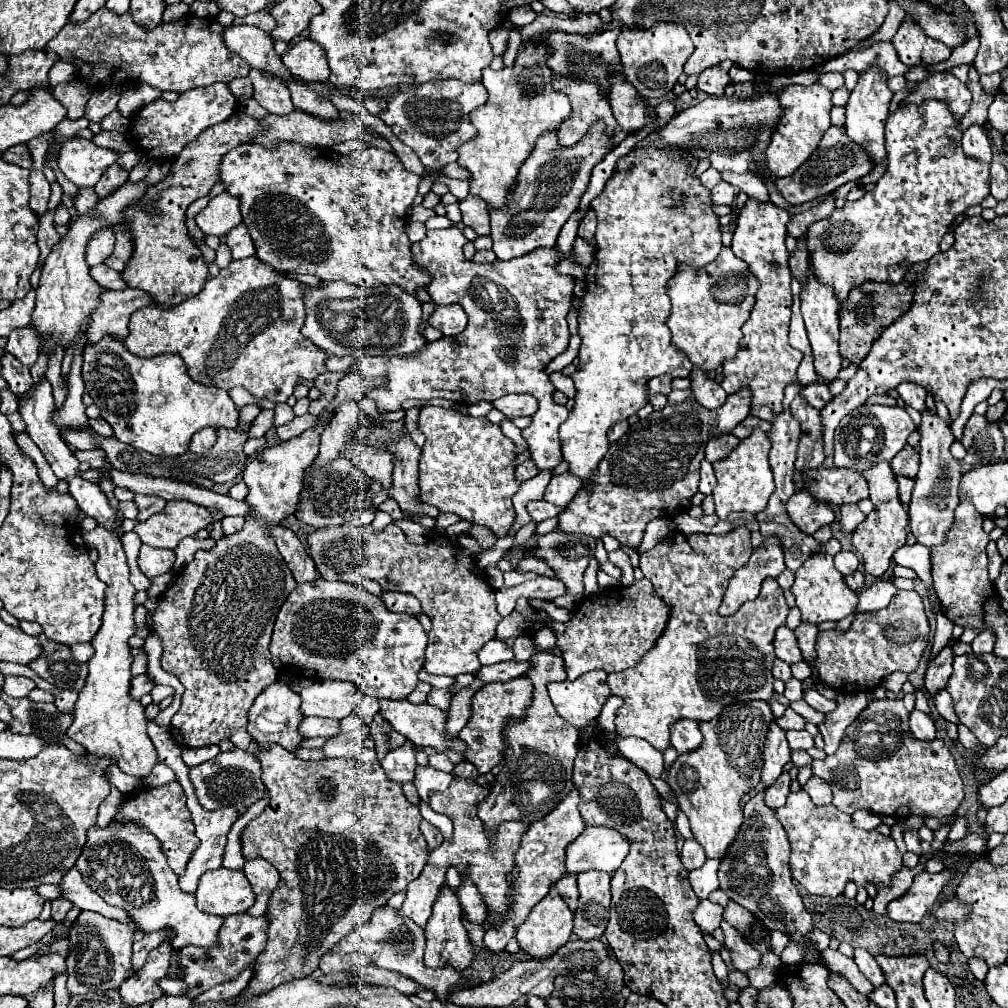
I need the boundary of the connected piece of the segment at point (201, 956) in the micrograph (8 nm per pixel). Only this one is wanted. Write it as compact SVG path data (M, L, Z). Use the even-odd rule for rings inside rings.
M237 913L225 917L221 929L219 929L219 949L197 949L197 947L183 947L179 965L185 969L185 983L189 985L189 997L197 997L203 991L211 989L213 985L219 985L223 981L229 981L241 973L247 965L253 965L261 949L267 941L267 917L251 917L247 913Z

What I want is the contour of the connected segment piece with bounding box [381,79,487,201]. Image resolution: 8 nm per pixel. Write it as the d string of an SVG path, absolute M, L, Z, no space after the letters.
M447 79L411 87L401 85L399 93L387 97L387 109L385 113L381 113L381 119L385 119L391 131L417 153L423 167L427 169L425 179L431 179L433 183L445 183L449 191L459 201L463 201L469 195L469 183L447 177L443 169L447 163L457 161L457 147L477 133L471 125L465 125L465 119L473 109L477 109L485 101L487 89L481 83L463 83L457 79Z

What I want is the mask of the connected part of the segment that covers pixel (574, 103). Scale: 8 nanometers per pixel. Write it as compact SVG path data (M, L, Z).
M553 79L553 89L561 91L571 101L572 113L558 130L558 140L569 147L579 142L595 123L605 125L605 133L611 137L617 129L609 103L599 95L597 85L577 83L569 79Z

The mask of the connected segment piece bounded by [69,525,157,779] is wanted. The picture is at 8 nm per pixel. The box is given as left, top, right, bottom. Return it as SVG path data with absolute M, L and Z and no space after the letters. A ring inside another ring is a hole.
M97 525L93 531L81 531L85 545L97 549L99 559L95 563L97 577L107 583L105 593L105 613L103 625L93 637L91 645L95 647L95 655L89 661L89 675L85 687L79 691L79 699L75 703L75 721L69 727L69 739L81 743L91 755L113 759L125 775L147 777L155 763L157 751L145 731L147 719L143 715L143 707L139 701L129 699L129 681L131 681L131 649L127 639L135 633L133 623L133 595L135 589L129 583L129 567L123 545L117 537L119 529L107 529L105 525Z

